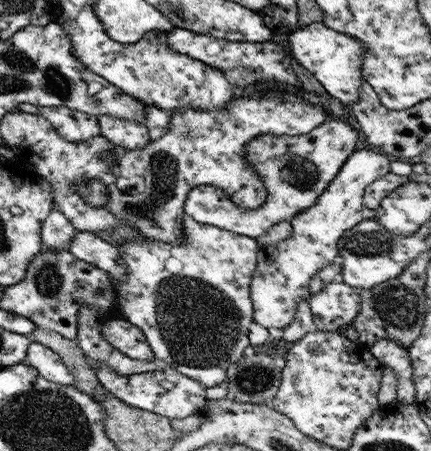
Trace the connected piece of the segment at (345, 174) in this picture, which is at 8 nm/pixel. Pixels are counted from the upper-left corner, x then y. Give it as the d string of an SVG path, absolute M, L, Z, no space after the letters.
M367 148L356 149L346 160L345 166L340 168L338 175L334 180L330 181L324 194L320 196L317 203L313 207L297 213L291 220L292 234L282 242L278 241L274 244L269 244L261 248L260 255L257 257L257 268L254 272L253 282L250 284L250 292L255 302L254 319L258 324L265 326L275 334L279 334L280 330L289 326L295 318L297 318L297 302L304 297L310 300L309 286L310 279L318 274L318 271L328 266L332 261L339 260L339 240L346 230L354 228L356 224L362 220L372 220L378 218L376 211L366 208L363 204L364 191L366 187L375 180L382 178L391 172L391 158L380 153L368 150Z

